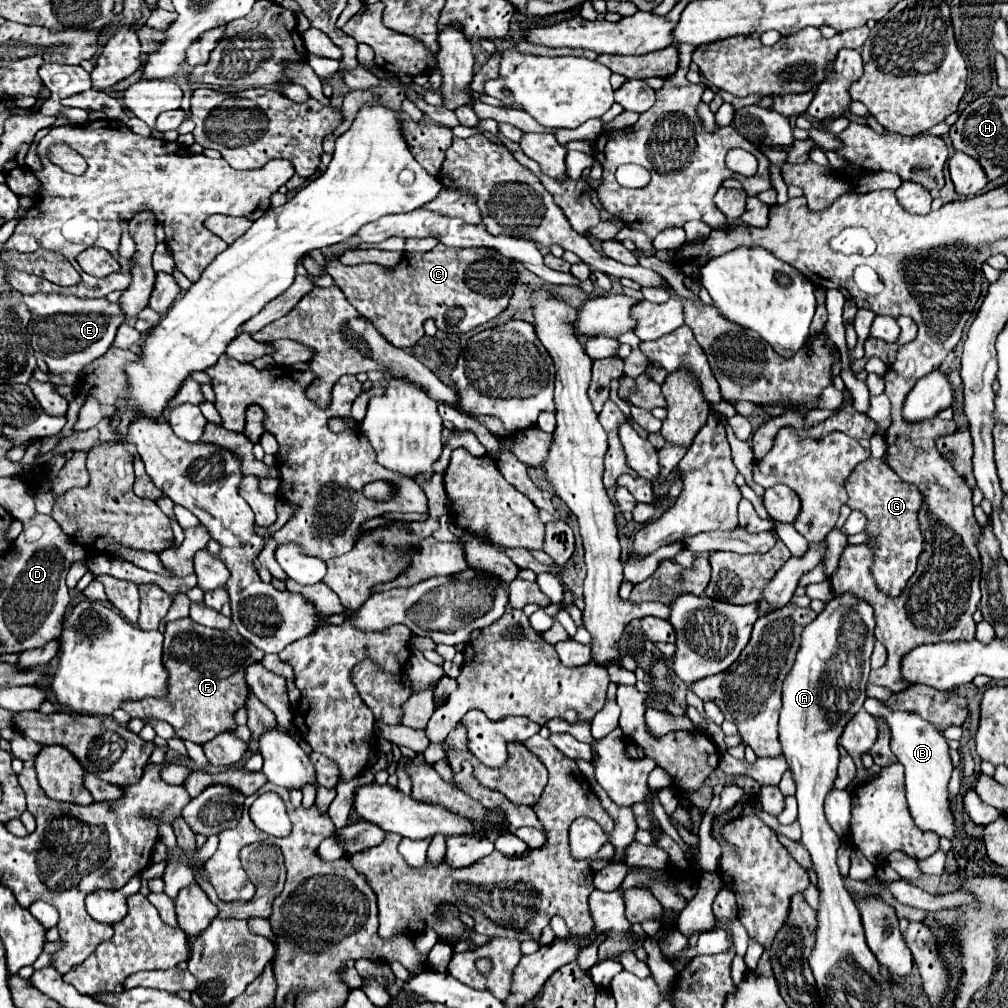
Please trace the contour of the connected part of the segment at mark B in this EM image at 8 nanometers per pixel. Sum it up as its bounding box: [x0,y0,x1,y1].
[864,699,954,839]

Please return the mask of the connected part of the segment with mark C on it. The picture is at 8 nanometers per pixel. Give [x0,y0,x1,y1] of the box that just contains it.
[328,245,518,349]

